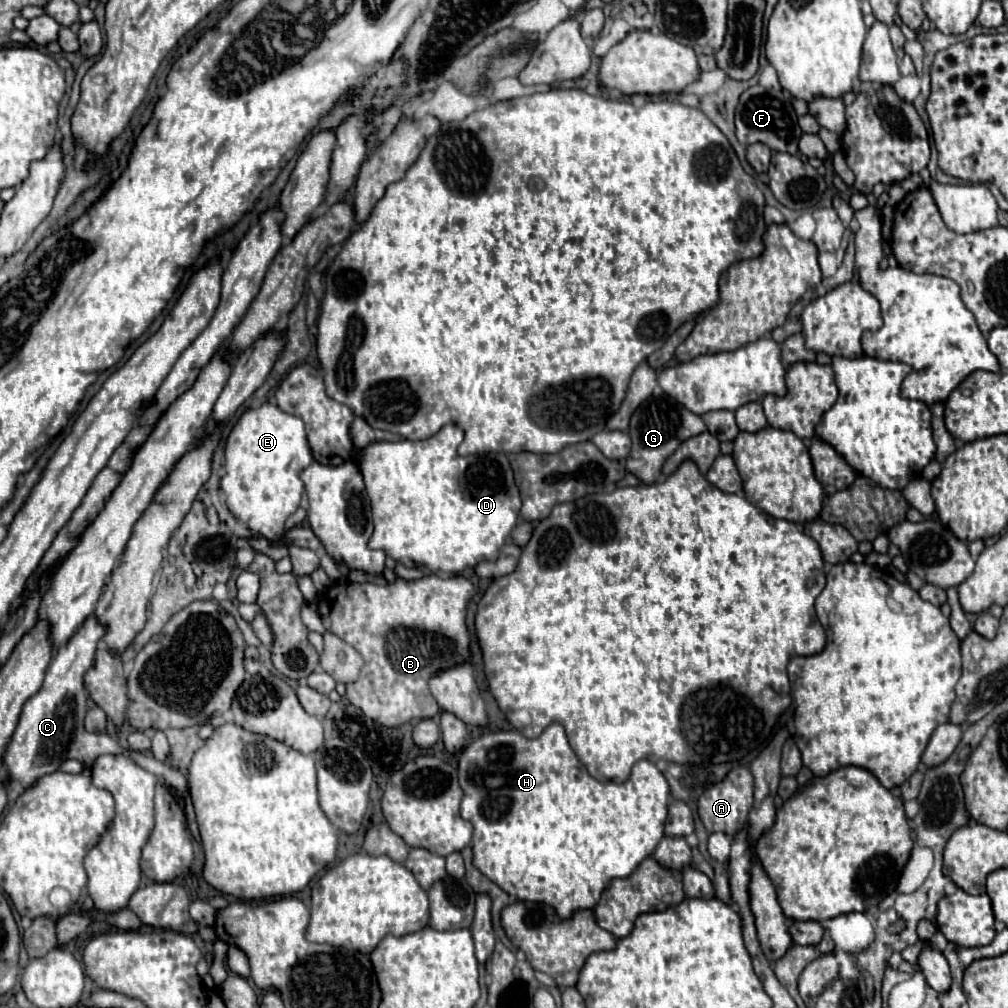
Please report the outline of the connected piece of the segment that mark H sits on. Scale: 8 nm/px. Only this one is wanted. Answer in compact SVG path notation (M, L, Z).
M559 723L549 725L539 737L527 739L519 731L495 731L495 733L483 733L479 739L475 739L471 745L467 745L459 753L459 785L463 789L463 801L461 801L461 817L473 823L473 863L475 867L487 875L493 883L497 883L505 893L517 897L519 901L535 901L535 903L547 903L555 907L557 915L561 919L569 919L575 911L581 909L593 909L599 903L601 893L609 887L609 883L617 877L631 875L637 865L651 857L657 843L663 837L663 827L667 821L667 807L669 807L669 785L663 773L647 759L641 759L633 765L631 777L625 783L601 783L593 779L587 769L579 763L577 755L573 753L565 729Z

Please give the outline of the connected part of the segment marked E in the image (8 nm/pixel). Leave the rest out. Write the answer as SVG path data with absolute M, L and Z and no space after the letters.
M271 403L243 411L225 445L225 475L221 477L221 491L229 511L253 533L267 539L279 539L285 533L285 519L297 511L303 495L299 473L311 463L313 455L299 417L287 415Z

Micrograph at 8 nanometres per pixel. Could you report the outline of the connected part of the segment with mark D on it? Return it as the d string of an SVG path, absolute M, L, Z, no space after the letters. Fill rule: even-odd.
M445 425L437 435L423 439L423 441L397 441L397 443L389 443L389 441L375 441L371 445L367 445L363 449L361 461L359 461L359 469L363 473L365 479L365 491L371 499L371 513L373 513L373 525L375 531L369 539L369 547L371 549L381 549L385 551L389 557L393 557L397 563L403 563L405 567L427 567L429 571L445 571L445 573L461 573L465 567L475 567L481 561L491 561L499 557L499 549L503 547L505 539L509 537L511 529L517 523L517 515L519 515L519 507L521 507L521 497L519 491L515 487L513 481L513 471L509 465L509 459L503 453L489 453L489 455L469 455L469 457L459 457L457 455L457 447L463 439L463 431L457 425Z

